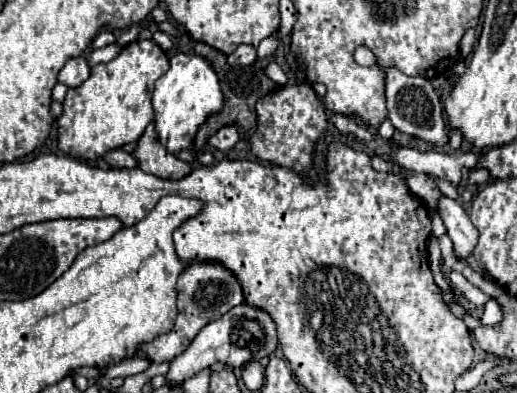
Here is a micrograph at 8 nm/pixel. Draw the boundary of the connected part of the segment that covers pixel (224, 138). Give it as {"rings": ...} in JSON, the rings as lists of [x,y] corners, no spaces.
{"rings":[[[234,124],[222,126],[214,136],[208,138],[208,144],[214,146],[214,148],[218,148],[218,150],[222,150],[222,152],[230,150],[236,142],[238,142],[238,130],[236,130]]]}

